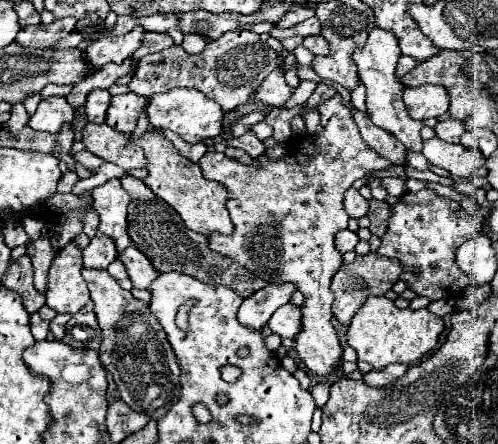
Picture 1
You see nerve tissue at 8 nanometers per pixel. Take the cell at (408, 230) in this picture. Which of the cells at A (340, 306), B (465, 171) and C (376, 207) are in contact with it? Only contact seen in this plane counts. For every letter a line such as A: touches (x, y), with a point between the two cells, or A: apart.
A: touches (396, 260)
B: apart
C: touches (387, 223)

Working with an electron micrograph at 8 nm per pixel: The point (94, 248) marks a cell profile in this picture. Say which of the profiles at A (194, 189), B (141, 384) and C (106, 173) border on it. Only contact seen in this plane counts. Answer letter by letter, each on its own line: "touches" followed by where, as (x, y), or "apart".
A: apart
B: touches (95, 268)
C: apart

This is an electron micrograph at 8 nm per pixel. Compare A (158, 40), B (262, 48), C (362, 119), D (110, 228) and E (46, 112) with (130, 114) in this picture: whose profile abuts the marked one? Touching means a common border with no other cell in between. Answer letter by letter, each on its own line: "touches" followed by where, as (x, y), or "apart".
A: apart
B: touches (139, 94)
C: apart
D: apart
E: apart

